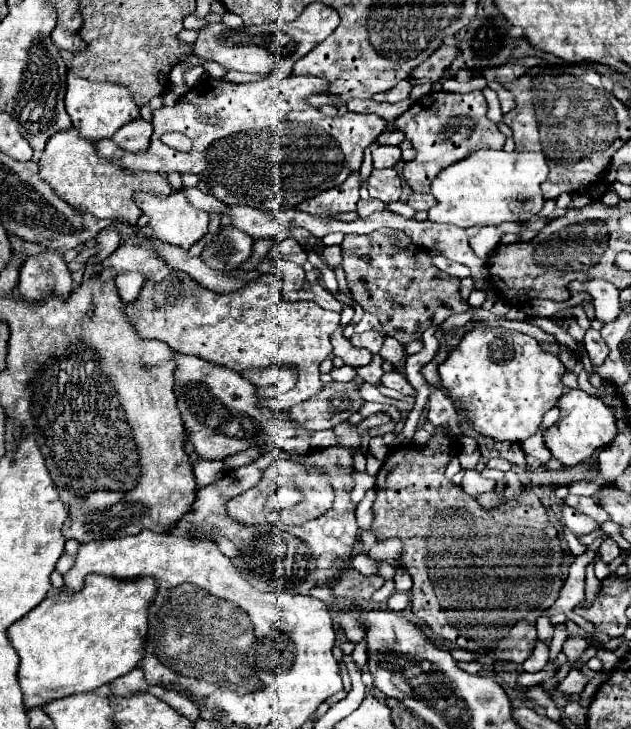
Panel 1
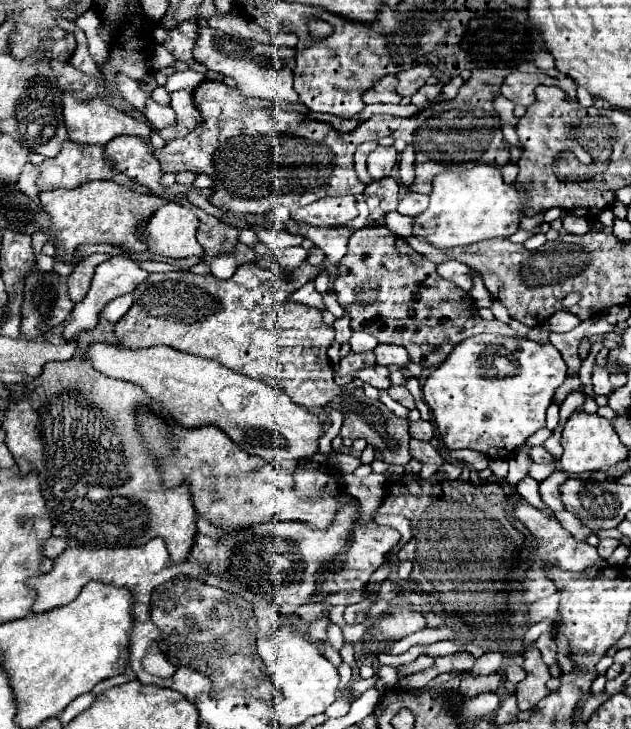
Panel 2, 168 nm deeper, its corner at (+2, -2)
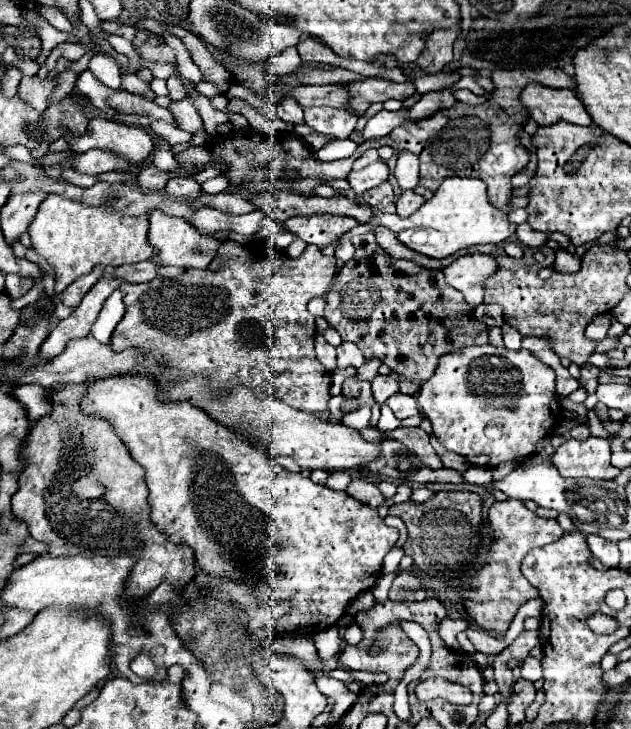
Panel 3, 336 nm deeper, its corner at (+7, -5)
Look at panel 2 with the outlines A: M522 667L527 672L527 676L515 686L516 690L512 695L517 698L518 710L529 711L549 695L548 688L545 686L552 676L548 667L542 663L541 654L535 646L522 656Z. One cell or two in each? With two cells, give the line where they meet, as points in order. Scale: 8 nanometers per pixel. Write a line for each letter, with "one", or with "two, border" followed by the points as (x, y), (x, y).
A: one

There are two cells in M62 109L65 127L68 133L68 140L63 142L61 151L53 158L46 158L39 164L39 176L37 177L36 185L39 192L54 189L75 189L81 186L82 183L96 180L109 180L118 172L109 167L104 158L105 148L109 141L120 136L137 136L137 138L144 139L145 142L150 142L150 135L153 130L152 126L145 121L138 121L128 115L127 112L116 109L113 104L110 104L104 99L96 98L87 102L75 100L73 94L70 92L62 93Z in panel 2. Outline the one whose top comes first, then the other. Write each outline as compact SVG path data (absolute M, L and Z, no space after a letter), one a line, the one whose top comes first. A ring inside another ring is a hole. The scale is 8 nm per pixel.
M70 92L62 93L62 109L65 127L68 133L68 140L74 143L93 144L104 146L109 141L120 136L137 136L150 142L150 135L153 130L152 126L145 121L138 121L128 115L127 112L116 109L104 99L96 98L87 102L75 100Z
M71 140L63 142L61 151L53 158L46 158L39 164L39 176L36 185L39 192L54 189L75 189L82 183L96 180L109 180L118 172L109 167L104 158L104 146L74 143Z

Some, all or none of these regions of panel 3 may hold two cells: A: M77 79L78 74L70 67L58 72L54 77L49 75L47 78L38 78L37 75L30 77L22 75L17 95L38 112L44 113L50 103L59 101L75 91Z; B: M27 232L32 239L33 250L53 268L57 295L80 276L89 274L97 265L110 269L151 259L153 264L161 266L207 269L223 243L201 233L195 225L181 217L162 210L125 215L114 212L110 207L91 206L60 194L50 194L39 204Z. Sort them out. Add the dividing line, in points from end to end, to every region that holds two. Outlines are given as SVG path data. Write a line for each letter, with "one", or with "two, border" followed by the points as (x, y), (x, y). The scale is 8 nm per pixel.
A: one
B: two, border (150, 212), (147, 241), (155, 250), (151, 258)

